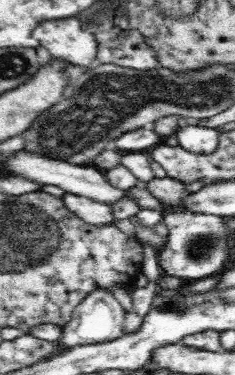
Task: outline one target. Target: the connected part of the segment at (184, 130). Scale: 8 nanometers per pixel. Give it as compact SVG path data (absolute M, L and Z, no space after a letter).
M182 123L175 133L179 147L190 153L208 155L208 153L214 153L218 146L219 133L217 129Z

